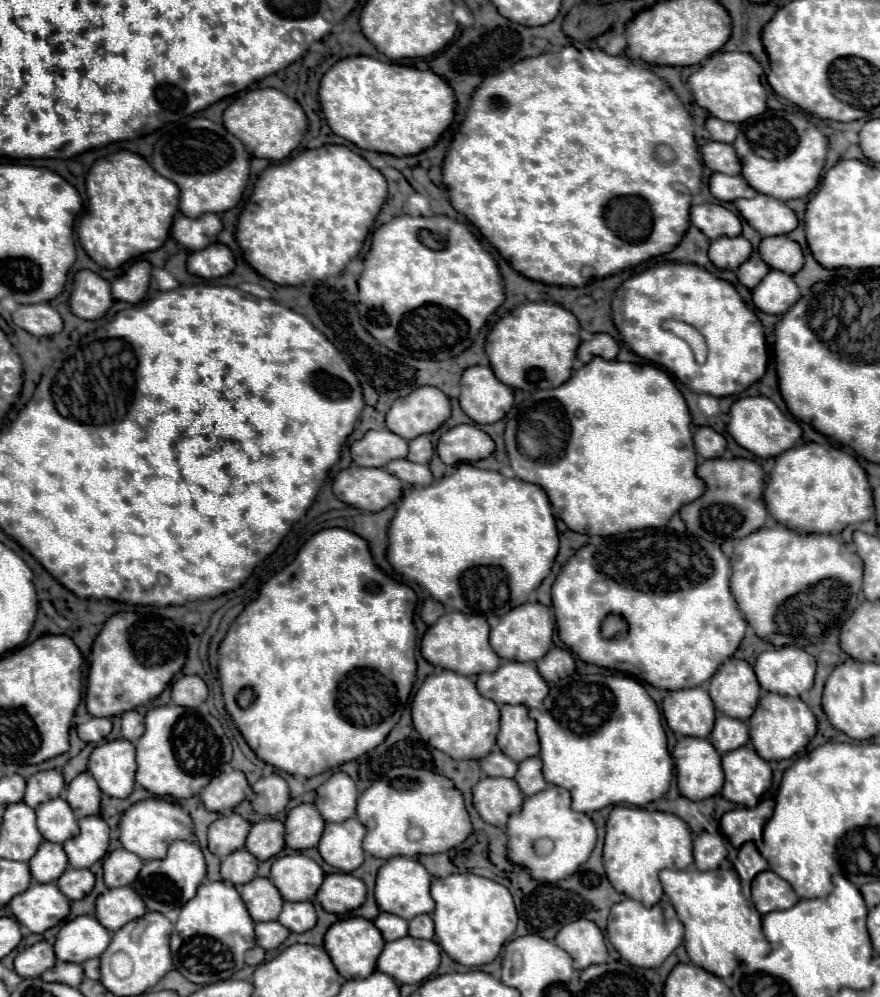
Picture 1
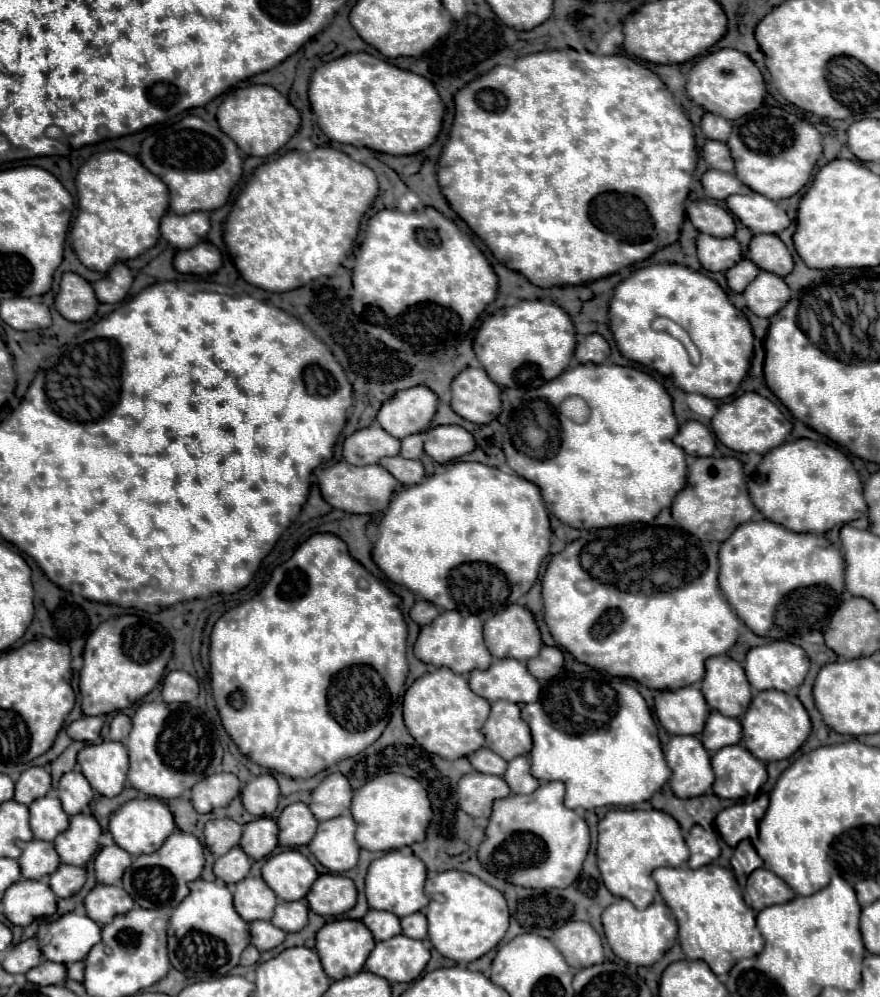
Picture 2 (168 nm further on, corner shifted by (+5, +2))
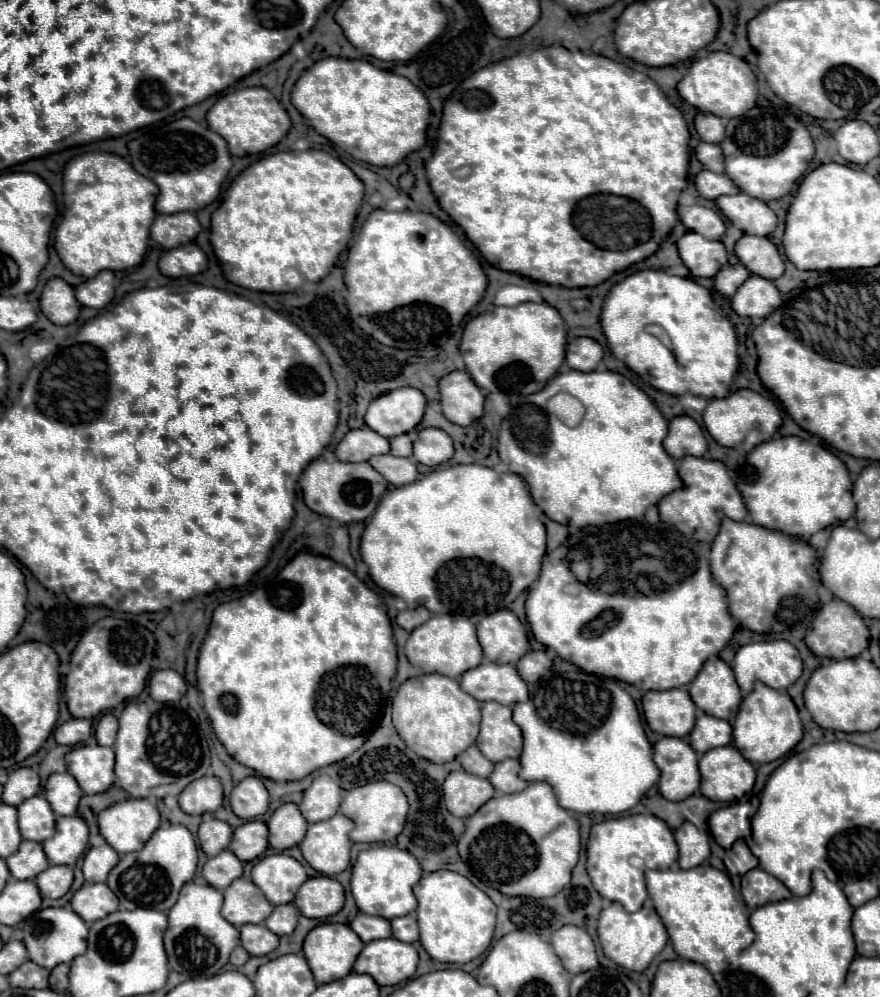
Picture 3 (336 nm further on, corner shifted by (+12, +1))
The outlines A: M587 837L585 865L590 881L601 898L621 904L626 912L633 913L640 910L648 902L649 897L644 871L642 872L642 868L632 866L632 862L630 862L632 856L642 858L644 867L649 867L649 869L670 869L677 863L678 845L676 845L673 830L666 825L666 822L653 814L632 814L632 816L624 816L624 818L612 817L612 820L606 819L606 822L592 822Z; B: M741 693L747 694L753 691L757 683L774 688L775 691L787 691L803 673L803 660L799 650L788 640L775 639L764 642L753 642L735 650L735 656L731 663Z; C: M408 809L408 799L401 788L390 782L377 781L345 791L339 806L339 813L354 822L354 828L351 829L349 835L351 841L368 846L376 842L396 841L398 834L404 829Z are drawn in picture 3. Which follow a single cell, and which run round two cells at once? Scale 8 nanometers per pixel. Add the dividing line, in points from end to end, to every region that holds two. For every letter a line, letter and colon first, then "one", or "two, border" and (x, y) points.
A: one
B: one
C: one

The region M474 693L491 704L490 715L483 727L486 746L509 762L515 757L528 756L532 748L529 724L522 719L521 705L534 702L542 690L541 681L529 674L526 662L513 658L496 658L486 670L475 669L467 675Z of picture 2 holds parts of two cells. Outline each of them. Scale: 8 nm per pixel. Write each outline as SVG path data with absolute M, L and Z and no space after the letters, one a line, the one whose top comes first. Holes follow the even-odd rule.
M496 658L486 670L475 669L467 675L474 693L490 704L504 700L525 705L534 702L542 690L541 681L529 674L526 662Z
M504 700L491 704L483 734L486 746L507 762L531 752L532 736L529 724L522 719L520 704Z

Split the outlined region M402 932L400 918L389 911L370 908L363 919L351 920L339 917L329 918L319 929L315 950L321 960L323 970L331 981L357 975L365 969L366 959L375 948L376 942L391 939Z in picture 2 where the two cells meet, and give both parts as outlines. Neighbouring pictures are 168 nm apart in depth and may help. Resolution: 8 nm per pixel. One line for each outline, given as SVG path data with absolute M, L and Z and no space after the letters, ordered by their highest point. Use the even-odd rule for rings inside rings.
M370 908L360 921L373 933L376 942L391 939L402 932L400 918L389 911Z
M329 918L319 929L316 936L315 950L321 960L323 970L331 981L345 979L357 975L365 969L366 959L376 945L373 933L362 921L351 919Z

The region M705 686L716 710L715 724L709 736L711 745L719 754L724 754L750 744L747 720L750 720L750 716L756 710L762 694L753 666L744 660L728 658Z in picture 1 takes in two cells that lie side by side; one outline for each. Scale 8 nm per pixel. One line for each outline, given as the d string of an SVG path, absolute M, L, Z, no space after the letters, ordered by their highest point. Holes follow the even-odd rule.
M735 658L725 660L705 686L716 713L744 722L750 720L762 694L753 666Z
M716 713L709 740L719 754L734 751L743 745L750 744L749 724L740 719Z

